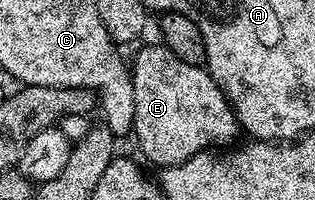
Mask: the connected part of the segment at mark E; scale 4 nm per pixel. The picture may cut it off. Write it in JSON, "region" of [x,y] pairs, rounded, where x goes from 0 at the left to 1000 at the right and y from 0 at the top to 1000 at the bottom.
{"region":[[[489,210],[438,250],[422,320],[416,300],[416,375],[429,470],[419,675],[435,680],[451,770],[495,830],[578,820],[594,790],[654,755],[667,735],[660,720],[727,720],[759,680],[752,575],[740,565],[740,535],[676,400],[676,375],[641,325],[581,310],[581,290],[556,290],[556,270],[543,270],[543,250],[521,220]]]}

